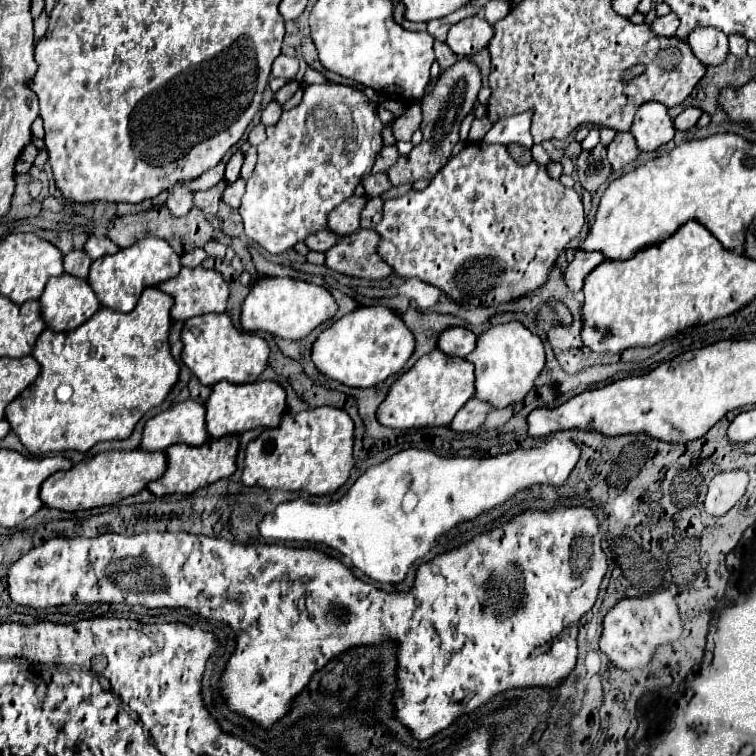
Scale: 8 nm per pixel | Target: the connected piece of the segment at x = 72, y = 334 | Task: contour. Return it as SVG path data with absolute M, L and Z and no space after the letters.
M145 287L135 309L129 313L101 307L89 321L73 331L55 333L51 329L45 329L39 335L31 355L39 361L41 373L33 385L25 389L17 399L13 399L5 409L5 419L29 453L47 455L49 451L63 449L85 453L99 441L127 439L137 421L149 409L165 401L179 375L179 365L169 353L167 339L171 327L171 305L171 297L167 297L167 293L163 293L159 287Z

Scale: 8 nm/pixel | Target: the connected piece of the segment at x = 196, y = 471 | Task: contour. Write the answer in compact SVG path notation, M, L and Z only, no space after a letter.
M227 435L227 437L221 437L221 439L207 439L203 443L203 447L191 447L191 445L185 445L185 443L171 445L165 451L167 471L157 481L151 481L151 485L147 485L147 489L153 495L163 497L163 495L173 495L173 493L193 493L199 487L211 485L219 479L225 479L235 471L237 449L239 449L237 435Z

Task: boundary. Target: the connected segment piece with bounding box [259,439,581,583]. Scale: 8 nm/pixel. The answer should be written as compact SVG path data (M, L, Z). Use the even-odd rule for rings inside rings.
M549 439L545 443L537 443L525 449L513 449L495 457L439 457L431 451L421 449L405 449L389 457L387 461L367 469L353 487L335 503L309 503L303 499L281 503L273 513L265 515L259 525L259 535L265 539L277 541L313 541L335 547L341 555L351 557L353 565L361 569L367 577L379 583L399 583L405 579L409 567L425 557L433 547L435 539L455 527L463 519L475 519L487 509L493 509L505 503L509 497L519 493L521 489L529 489L533 485L549 483L563 485L575 463L579 461L581 449L573 439ZM407 493L415 493L419 497L415 509L405 511L403 499Z

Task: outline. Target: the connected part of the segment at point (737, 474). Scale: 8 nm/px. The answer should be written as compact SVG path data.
M733 469L717 473L707 489L705 511L709 515L725 515L747 491L749 473L747 469Z

